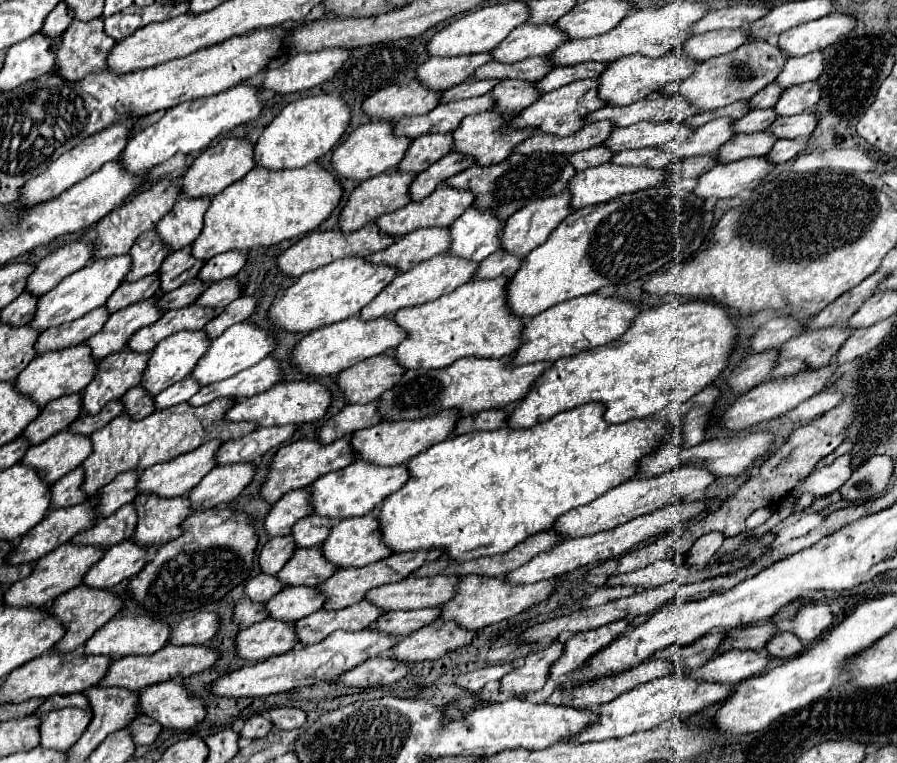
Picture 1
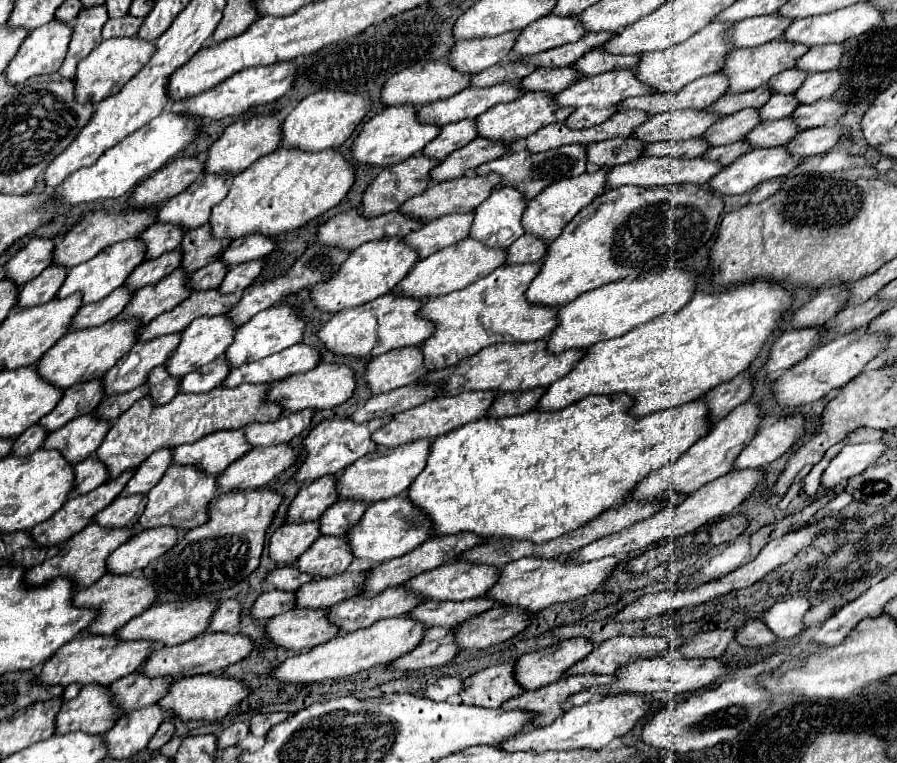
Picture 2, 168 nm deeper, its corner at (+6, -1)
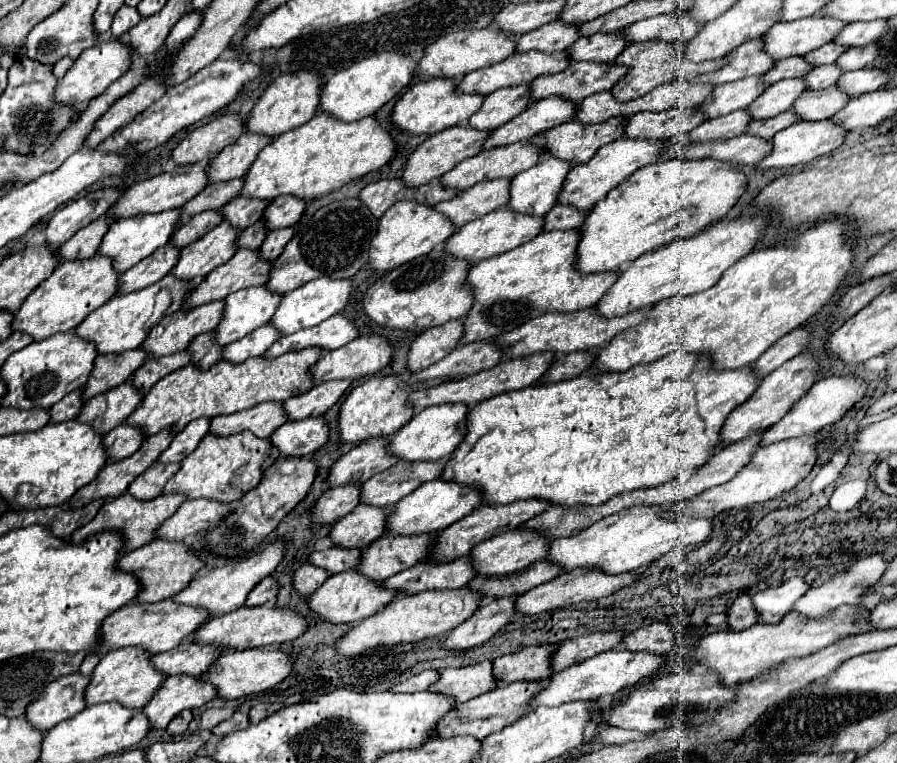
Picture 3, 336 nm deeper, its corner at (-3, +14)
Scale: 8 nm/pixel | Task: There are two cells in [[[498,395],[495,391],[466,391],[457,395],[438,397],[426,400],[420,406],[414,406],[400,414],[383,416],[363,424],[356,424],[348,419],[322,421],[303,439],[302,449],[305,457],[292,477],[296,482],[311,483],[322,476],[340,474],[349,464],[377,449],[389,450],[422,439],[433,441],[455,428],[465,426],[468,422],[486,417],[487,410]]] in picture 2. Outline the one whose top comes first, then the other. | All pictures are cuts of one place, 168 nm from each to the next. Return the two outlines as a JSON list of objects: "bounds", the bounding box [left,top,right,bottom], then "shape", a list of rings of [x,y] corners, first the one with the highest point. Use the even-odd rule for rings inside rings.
[{"bounds":[373,391,498,450],"shape":[[[466,391],[457,395],[426,400],[420,406],[414,406],[410,410],[393,415],[389,424],[384,424],[373,432],[373,443],[378,449],[389,450],[417,440],[430,439],[433,441],[433,439],[448,434],[455,428],[465,426],[468,422],[486,417],[487,410],[498,395],[495,391]]]},{"bounds":[292,416,393,484],"shape":[[[383,416],[383,418],[370,420],[370,422],[363,422],[363,424],[356,424],[356,422],[348,419],[328,419],[324,422],[322,421],[302,441],[302,449],[305,452],[305,457],[301,461],[301,464],[299,464],[297,472],[292,475],[294,481],[305,484],[322,478],[322,476],[340,474],[344,468],[355,462],[358,458],[362,458],[362,456],[377,450],[378,447],[372,440],[373,432],[381,428],[384,424],[389,424],[391,418],[393,416]]]}]

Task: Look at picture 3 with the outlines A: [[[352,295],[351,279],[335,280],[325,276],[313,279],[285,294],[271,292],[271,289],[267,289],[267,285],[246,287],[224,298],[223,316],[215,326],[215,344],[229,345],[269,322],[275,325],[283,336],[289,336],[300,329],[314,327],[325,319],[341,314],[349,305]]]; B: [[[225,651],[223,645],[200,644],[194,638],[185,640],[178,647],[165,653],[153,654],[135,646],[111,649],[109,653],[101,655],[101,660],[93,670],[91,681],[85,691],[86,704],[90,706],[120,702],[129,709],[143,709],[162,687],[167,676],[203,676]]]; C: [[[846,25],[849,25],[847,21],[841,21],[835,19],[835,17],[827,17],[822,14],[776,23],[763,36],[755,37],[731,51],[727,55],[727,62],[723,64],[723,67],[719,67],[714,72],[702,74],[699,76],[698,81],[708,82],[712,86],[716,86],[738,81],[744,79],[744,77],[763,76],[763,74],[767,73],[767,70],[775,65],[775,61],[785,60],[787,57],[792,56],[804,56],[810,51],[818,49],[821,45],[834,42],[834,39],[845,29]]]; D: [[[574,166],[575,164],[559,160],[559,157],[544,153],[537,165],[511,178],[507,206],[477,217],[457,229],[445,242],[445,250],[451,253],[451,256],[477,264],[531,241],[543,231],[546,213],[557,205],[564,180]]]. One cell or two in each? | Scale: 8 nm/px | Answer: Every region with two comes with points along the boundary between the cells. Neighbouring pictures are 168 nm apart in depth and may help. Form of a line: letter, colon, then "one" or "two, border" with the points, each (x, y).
A: two, border (283, 294), (276, 308), (270, 321)
B: two, border (153, 654), (150, 662), (166, 676)
C: two, border (763, 36), (762, 49), (775, 60)
D: two, border (507, 207), (519, 212), (544, 216)

